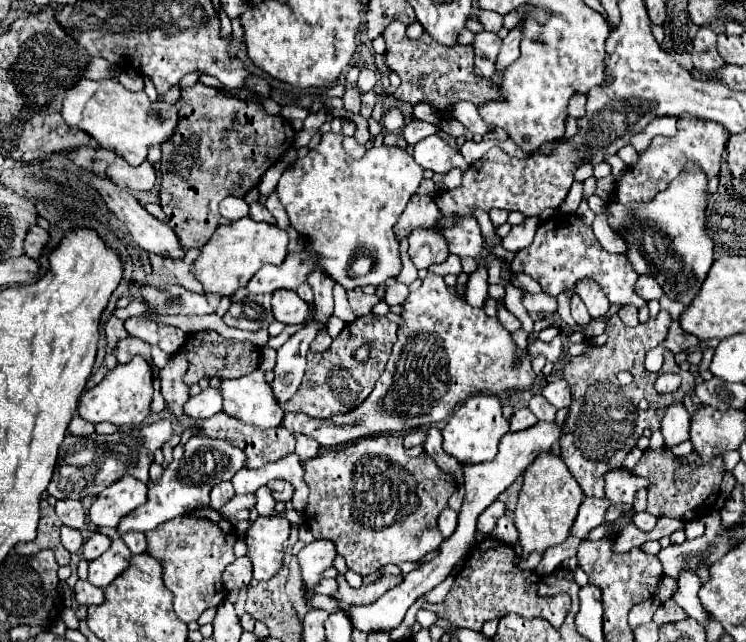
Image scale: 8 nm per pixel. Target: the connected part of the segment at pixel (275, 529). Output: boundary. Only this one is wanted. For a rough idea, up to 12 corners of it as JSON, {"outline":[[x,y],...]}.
{"outline":[[257,517],[247,529],[245,555],[253,579],[281,569],[289,521]]}

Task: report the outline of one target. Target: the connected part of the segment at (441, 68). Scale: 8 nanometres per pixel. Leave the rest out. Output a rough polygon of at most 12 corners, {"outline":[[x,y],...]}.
{"outline":[[383,31],[385,65],[401,77],[399,101],[453,105],[501,99],[473,73],[473,47],[443,47],[427,33]]}

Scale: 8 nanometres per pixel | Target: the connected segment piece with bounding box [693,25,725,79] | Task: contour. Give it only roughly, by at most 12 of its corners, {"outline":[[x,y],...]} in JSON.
{"outline":[[701,27],[693,39],[693,67],[707,79],[725,61],[713,43],[713,31]]}

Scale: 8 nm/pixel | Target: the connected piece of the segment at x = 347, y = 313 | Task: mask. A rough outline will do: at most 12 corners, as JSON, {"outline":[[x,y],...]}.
{"outline":[[335,285],[335,313],[345,323],[357,315],[349,307],[347,291]]}

